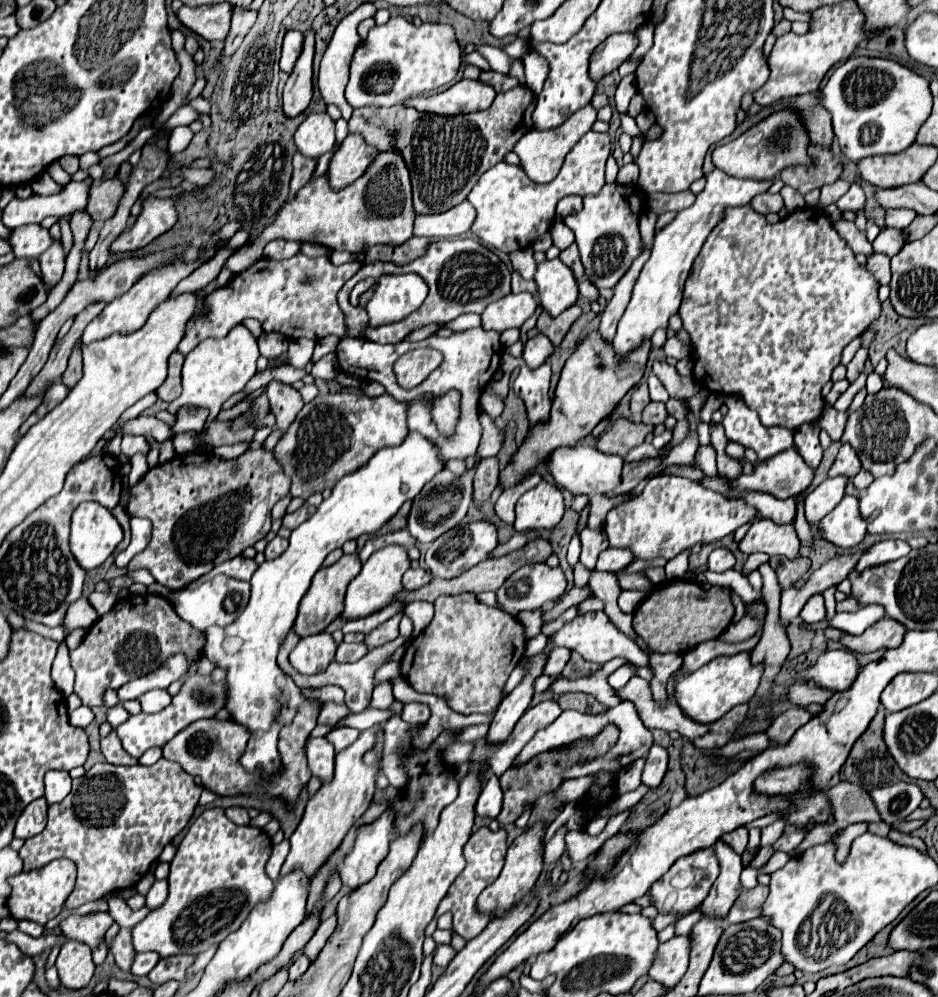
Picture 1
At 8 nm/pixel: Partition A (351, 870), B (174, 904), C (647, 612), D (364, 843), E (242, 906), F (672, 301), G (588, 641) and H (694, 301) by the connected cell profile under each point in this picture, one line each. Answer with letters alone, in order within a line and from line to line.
A D
B E
C
F
G
H

